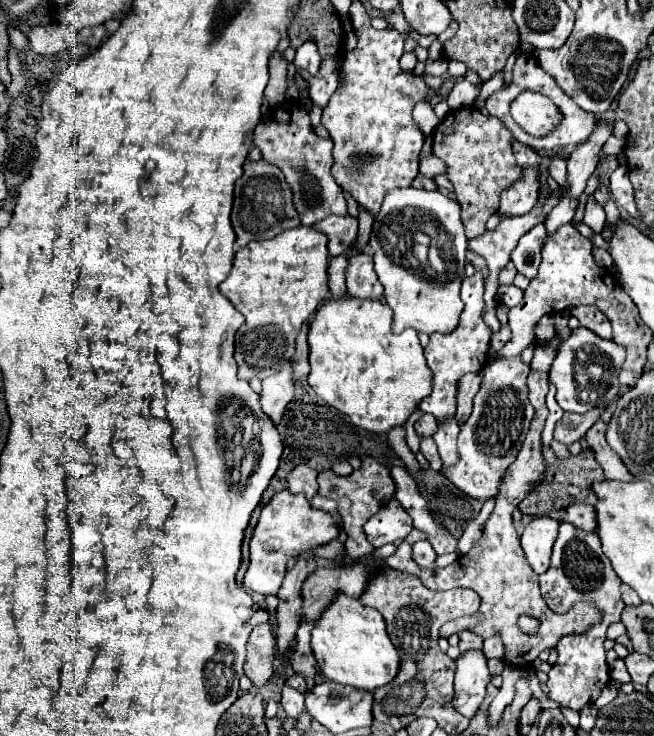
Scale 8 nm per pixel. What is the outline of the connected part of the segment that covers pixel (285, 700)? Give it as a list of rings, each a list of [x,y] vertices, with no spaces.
[[[282,686],[282,700],[280,700],[280,704],[286,710],[286,714],[290,718],[294,718],[294,720],[298,720],[306,712],[304,696],[300,692],[294,692],[292,688],[286,688],[286,686]]]

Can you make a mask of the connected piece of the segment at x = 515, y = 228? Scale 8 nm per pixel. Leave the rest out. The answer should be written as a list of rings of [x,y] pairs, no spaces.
[[[550,192],[550,196],[546,198],[546,202],[542,204],[542,208],[538,208],[538,210],[534,210],[534,212],[528,212],[528,214],[522,214],[522,216],[514,216],[514,220],[502,220],[502,222],[496,226],[494,232],[486,232],[486,234],[478,236],[478,240],[468,242],[468,248],[474,250],[476,254],[484,256],[484,258],[486,258],[486,264],[488,264],[488,278],[486,278],[486,282],[484,282],[484,302],[486,302],[484,322],[490,326],[492,332],[498,332],[498,330],[500,330],[500,322],[498,322],[498,318],[496,318],[496,308],[498,308],[498,304],[500,304],[498,298],[496,298],[496,296],[498,296],[498,274],[500,274],[500,270],[510,262],[510,252],[512,252],[514,246],[518,244],[520,236],[526,234],[526,232],[528,232],[530,228],[534,228],[536,224],[544,222],[546,216],[552,212],[552,208],[558,206],[558,202],[560,202],[560,194],[558,194],[558,192]]]

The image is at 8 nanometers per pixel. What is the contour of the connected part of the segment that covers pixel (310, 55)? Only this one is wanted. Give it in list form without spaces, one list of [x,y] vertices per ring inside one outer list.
[[[310,40],[306,44],[302,44],[298,50],[296,50],[296,58],[294,58],[294,66],[298,70],[304,70],[304,74],[308,76],[316,76],[318,70],[320,70],[320,56],[318,56],[318,50],[316,50],[316,44]]]

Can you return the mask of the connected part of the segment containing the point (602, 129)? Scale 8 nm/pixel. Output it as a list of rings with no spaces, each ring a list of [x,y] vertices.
[[[598,116],[598,128],[586,144],[580,144],[570,156],[568,156],[568,174],[566,174],[566,188],[562,188],[564,196],[574,196],[580,200],[580,196],[586,190],[588,178],[594,174],[598,164],[598,154],[608,136],[612,134],[612,124],[602,124],[602,118]]]

